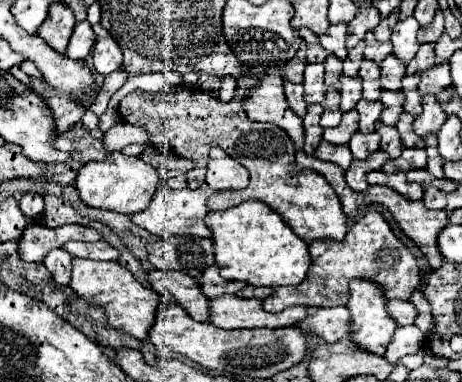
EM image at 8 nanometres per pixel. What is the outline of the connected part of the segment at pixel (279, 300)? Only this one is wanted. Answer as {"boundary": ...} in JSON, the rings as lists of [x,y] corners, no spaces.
{"boundary":[[[368,212],[360,218],[346,234],[342,242],[334,240],[314,240],[310,244],[312,264],[308,268],[306,280],[298,286],[276,288],[264,302],[266,312],[282,312],[290,306],[344,306],[348,300],[348,282],[354,278],[372,280],[384,288],[384,298],[388,300],[408,300],[410,294],[420,284],[420,270],[412,252],[394,236],[388,222],[378,212]]]}

